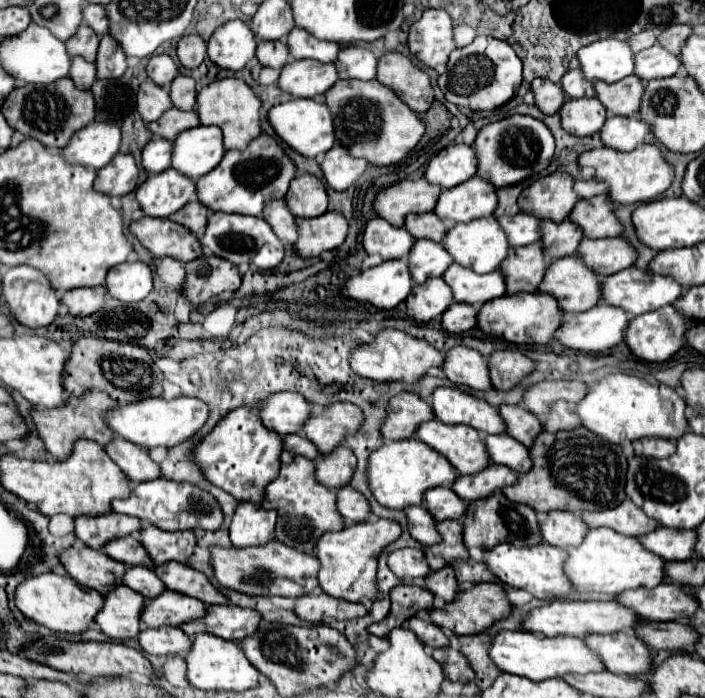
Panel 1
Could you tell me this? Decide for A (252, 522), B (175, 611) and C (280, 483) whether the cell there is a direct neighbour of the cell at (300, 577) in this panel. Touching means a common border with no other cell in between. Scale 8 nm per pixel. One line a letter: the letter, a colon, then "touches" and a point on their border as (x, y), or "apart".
A: touches (252, 545)
B: apart
C: touches (292, 546)

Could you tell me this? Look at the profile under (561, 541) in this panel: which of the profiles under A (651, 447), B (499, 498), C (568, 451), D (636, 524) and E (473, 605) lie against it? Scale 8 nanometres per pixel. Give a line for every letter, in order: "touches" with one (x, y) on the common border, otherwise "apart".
A: apart
B: touches (539, 529)
C: touches (559, 509)
D: touches (582, 520)
E: apart

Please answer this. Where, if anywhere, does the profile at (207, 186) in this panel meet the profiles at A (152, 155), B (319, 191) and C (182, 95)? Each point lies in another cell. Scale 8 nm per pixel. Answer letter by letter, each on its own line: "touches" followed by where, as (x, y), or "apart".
A: apart
B: touches (288, 186)
C: apart

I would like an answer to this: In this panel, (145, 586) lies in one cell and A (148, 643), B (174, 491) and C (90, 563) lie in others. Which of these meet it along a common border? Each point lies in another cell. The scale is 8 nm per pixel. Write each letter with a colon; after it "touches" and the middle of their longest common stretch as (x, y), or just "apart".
A: apart
B: apart
C: touches (121, 573)

